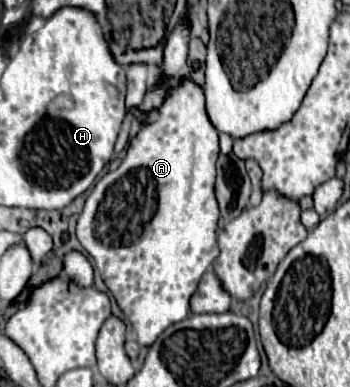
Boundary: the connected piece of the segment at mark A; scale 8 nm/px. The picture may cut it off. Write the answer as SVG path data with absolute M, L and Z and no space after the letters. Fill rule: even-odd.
M183 79L169 91L159 107L159 117L129 141L121 165L97 181L79 215L77 239L95 259L105 285L117 299L123 315L131 321L137 341L145 347L149 347L165 327L187 317L189 299L201 275L219 255L219 207L213 195L217 155L219 135L207 117L203 89L191 79Z

